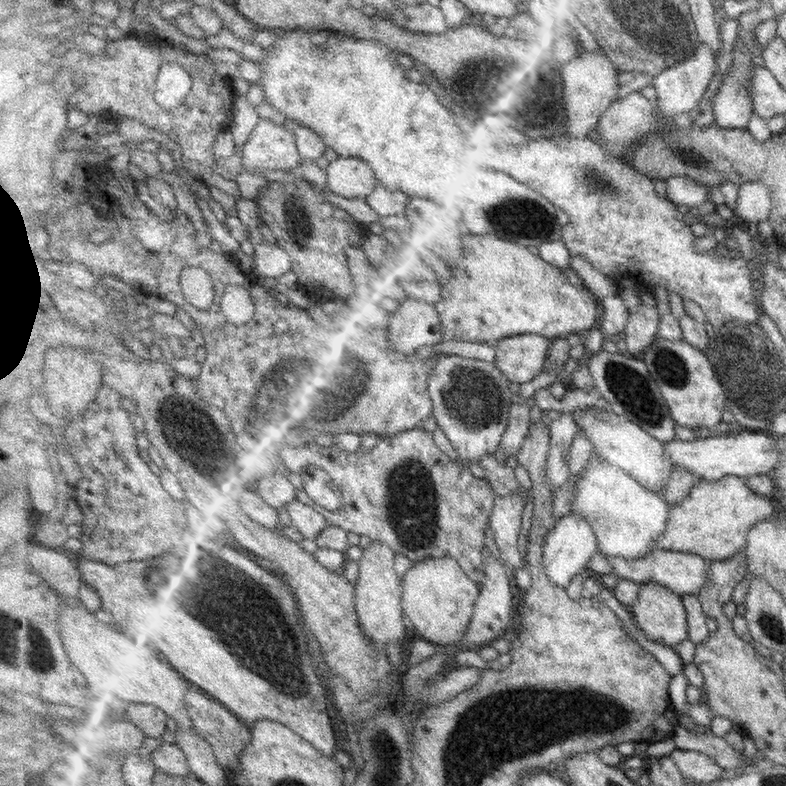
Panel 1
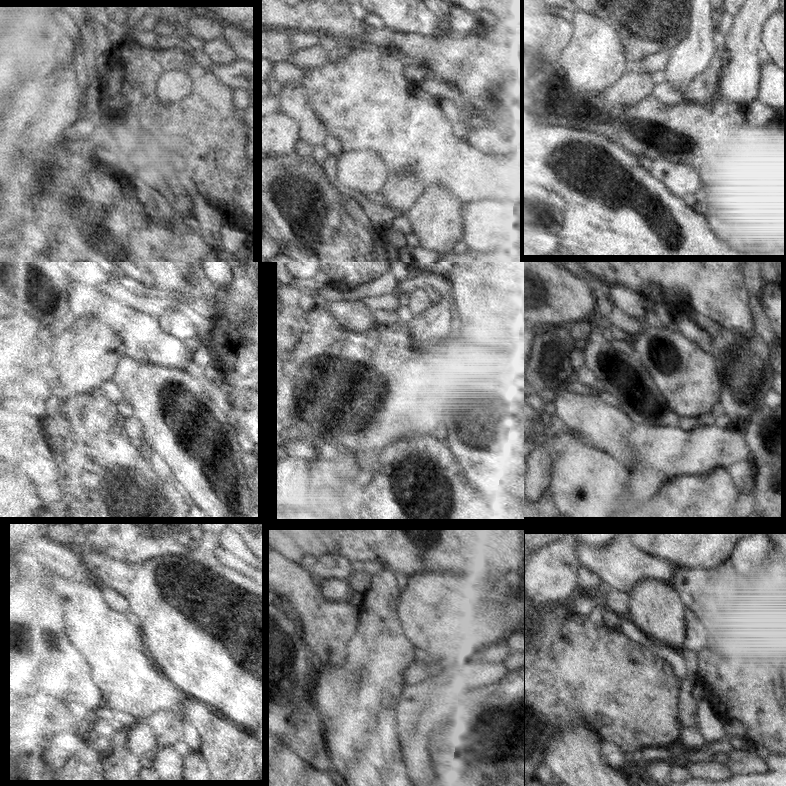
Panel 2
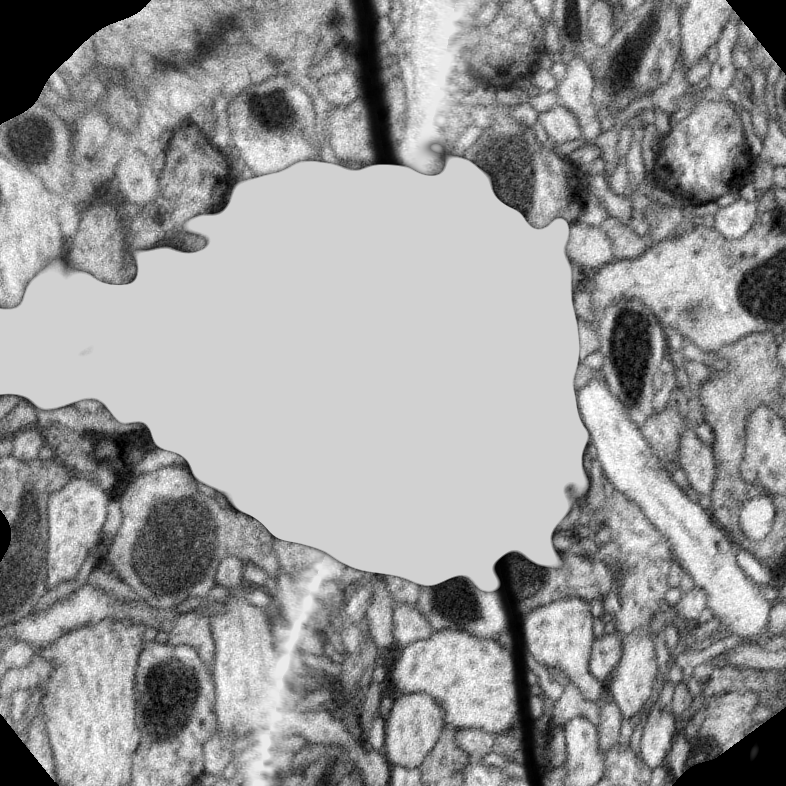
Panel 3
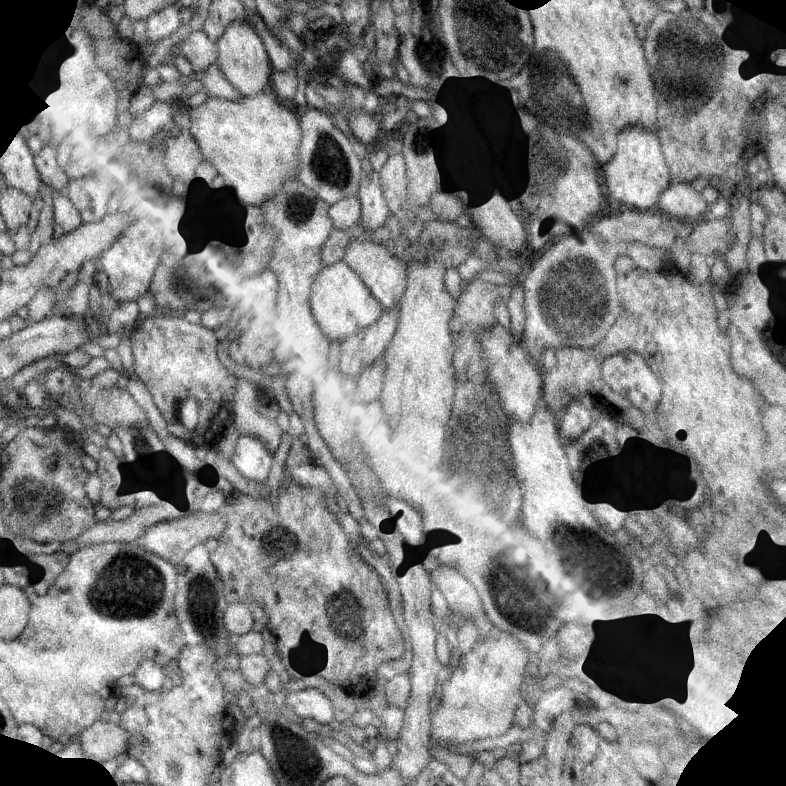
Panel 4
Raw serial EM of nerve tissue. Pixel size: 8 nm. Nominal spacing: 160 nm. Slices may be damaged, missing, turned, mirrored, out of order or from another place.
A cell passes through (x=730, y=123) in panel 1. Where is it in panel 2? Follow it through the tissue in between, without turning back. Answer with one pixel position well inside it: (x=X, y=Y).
(x=740, y=81)

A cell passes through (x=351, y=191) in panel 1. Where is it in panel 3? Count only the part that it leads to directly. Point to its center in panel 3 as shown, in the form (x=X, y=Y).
(x=589, y=248)

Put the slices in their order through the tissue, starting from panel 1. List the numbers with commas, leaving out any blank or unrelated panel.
1, 2, 3, 4

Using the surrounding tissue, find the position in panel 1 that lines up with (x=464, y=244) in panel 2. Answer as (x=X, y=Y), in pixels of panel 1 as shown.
(x=473, y=224)

